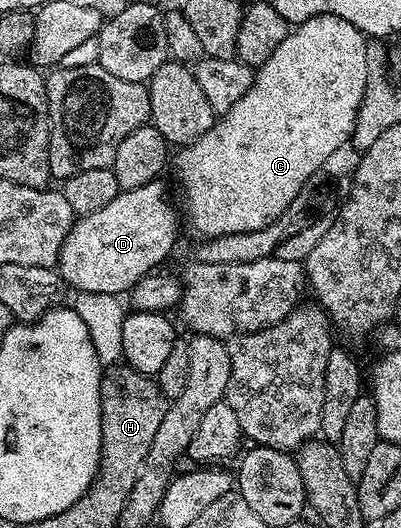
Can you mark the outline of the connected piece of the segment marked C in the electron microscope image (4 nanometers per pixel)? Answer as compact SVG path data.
M324 16L312 17L308 21L295 25L289 31L288 37L280 43L280 51L270 54L264 64L255 69L250 90L234 106L230 106L228 112L223 113L213 124L202 138L198 138L192 144L185 144L175 153L174 168L176 164L176 180L180 183L180 196L184 199L184 208L182 204L182 216L192 227L192 232L197 238L207 238L220 235L238 234L244 231L260 230L266 225L274 222L282 215L283 211L290 206L302 189L303 184L315 172L321 171L323 165L339 150L340 147L347 145L352 138L352 131L355 128L356 116L359 114L359 108L363 102L364 92L367 90L367 48L369 41L365 35L359 32L350 22L343 21L340 17Z

